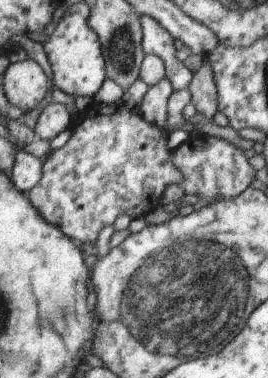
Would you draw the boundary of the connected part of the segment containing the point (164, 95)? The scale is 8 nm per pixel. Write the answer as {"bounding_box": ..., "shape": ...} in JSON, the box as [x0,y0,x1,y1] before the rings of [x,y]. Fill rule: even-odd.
{"bounding_box":[138,77,173,128],"shape":[[[166,77],[158,84],[150,86],[138,107],[138,111],[144,117],[144,120],[162,128],[167,120],[168,98],[170,98],[173,91],[172,85]]]}

